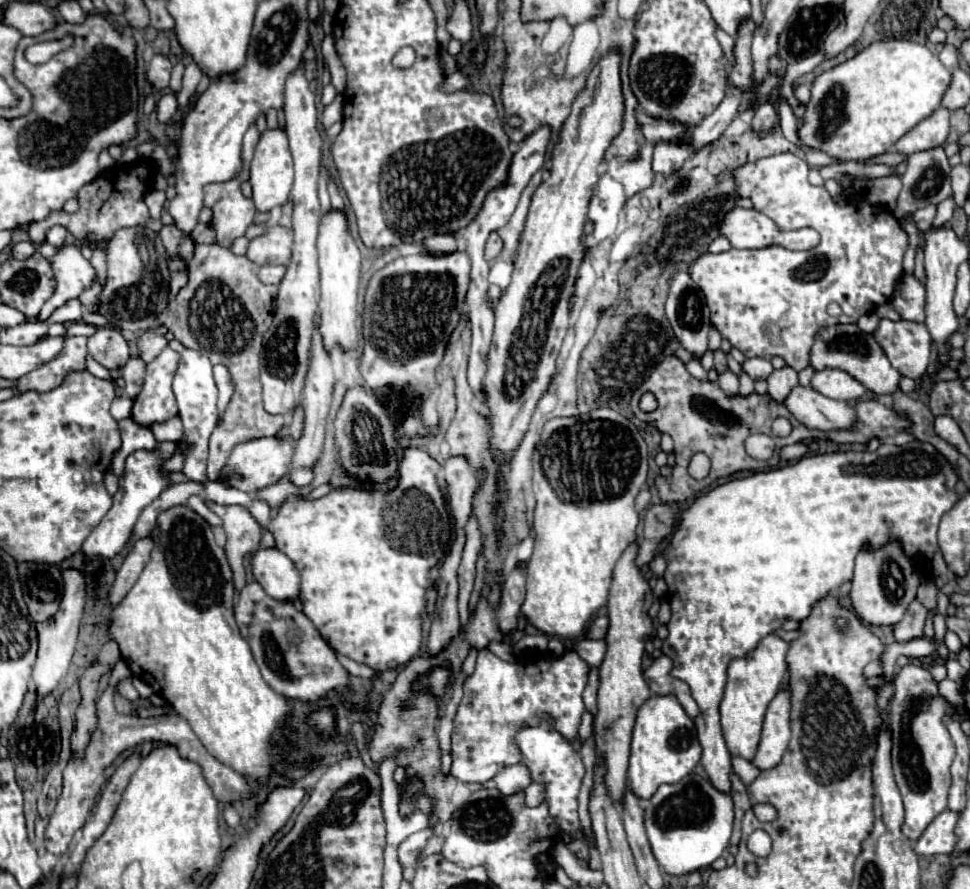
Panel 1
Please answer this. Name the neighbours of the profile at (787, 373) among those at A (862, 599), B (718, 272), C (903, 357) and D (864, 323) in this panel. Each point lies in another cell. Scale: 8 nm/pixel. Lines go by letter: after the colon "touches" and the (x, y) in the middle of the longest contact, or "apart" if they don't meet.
A: apart
B: touches (793, 368)
C: apart
D: apart

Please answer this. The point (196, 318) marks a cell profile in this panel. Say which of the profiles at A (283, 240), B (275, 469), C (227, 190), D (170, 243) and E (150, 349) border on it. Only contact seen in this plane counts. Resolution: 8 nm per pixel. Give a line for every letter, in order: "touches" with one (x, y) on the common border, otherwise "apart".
A: touches (250, 259)
B: touches (247, 441)
C: touches (223, 245)
D: touches (193, 253)
E: touches (165, 326)

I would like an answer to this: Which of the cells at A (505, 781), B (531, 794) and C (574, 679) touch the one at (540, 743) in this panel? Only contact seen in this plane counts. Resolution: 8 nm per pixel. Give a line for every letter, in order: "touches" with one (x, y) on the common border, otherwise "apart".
A: touches (529, 771)
B: touches (545, 788)
C: touches (537, 725)

